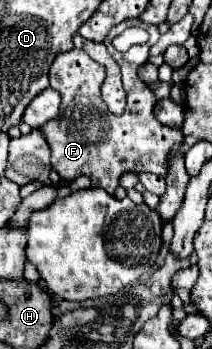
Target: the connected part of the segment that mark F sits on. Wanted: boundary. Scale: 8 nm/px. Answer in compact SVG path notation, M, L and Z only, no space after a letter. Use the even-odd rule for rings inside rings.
M127 19L119 25L115 25L105 37L105 45L109 47L109 53L121 67L123 87L127 93L127 109L121 117L115 117L113 113L109 113L105 109L105 103L103 103L103 107L97 107L97 103L91 103L91 99L97 97L97 95L91 95L91 91L93 93L99 91L99 87L105 79L105 69L99 63L93 63L85 51L71 49L67 53L59 55L59 59L55 59L55 63L51 65L49 81L51 81L51 87L55 91L59 91L63 97L61 113L57 119L45 123L41 127L41 131L45 133L45 139L51 147L51 165L59 173L63 183L71 181L79 175L87 175L91 179L93 187L101 187L109 195L113 195L115 187L119 185L119 177L127 171L133 171L133 173L151 171L157 175L167 173L167 165L165 165L167 153L175 143L183 141L183 133L179 129L161 125L155 119L153 107L155 107L157 99L155 99L153 91L137 77L137 67L147 63L149 49L155 45L157 39L159 39L157 27L147 25L141 19ZM135 25L143 27L151 35L149 41L145 45L131 47L127 53L115 51L111 45L113 37L119 35L123 29L135 27Z

